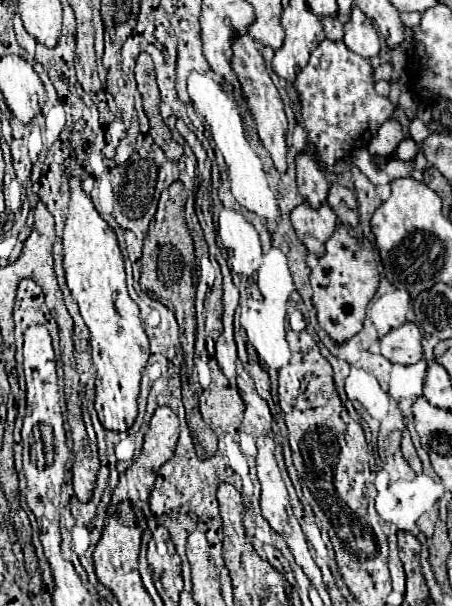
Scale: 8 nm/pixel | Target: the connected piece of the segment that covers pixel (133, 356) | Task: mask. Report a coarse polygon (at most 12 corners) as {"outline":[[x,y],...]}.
{"outline":[[71,177],[67,287],[91,331],[94,408],[127,431],[149,359],[115,231]]}

